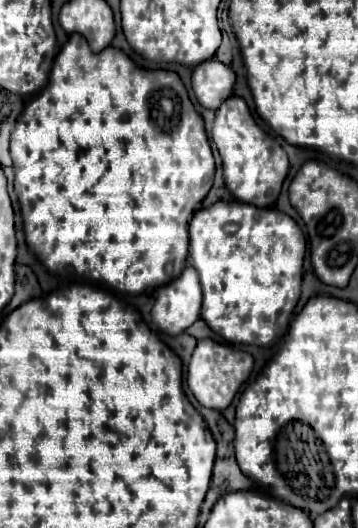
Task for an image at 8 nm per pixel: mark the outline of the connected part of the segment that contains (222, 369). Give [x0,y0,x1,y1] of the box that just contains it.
[187,338,253,410]

